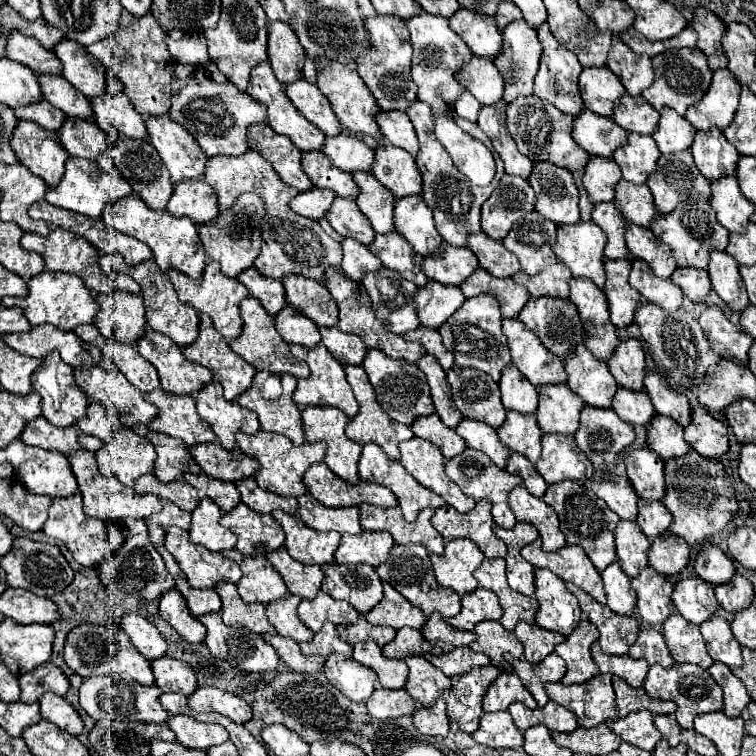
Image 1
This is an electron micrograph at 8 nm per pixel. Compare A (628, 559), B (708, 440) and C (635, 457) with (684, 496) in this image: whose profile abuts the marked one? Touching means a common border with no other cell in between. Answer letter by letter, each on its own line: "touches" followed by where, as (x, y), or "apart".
A: apart
B: touches (696, 451)
C: touches (664, 480)

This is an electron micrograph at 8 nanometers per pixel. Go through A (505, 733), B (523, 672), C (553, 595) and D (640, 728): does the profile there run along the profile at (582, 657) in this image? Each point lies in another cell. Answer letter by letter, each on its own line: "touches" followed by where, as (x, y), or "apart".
A: apart
B: touches (564, 662)
C: touches (574, 627)
D: apart

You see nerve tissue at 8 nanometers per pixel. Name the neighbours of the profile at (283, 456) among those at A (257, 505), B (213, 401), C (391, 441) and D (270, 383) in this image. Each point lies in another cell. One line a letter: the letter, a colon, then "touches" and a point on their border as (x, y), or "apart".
A: touches (270, 491)
B: touches (244, 433)
C: apart
D: touches (284, 436)

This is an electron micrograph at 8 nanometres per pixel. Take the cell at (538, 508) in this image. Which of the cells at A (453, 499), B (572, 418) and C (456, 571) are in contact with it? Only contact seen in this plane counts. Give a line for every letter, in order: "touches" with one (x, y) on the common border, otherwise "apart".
A: apart
B: apart
C: apart

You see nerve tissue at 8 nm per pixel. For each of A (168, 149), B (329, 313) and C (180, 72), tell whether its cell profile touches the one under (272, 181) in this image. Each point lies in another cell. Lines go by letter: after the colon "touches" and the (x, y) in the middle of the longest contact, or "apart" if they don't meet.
A: touches (204, 167)
B: touches (305, 277)
C: touches (229, 155)

